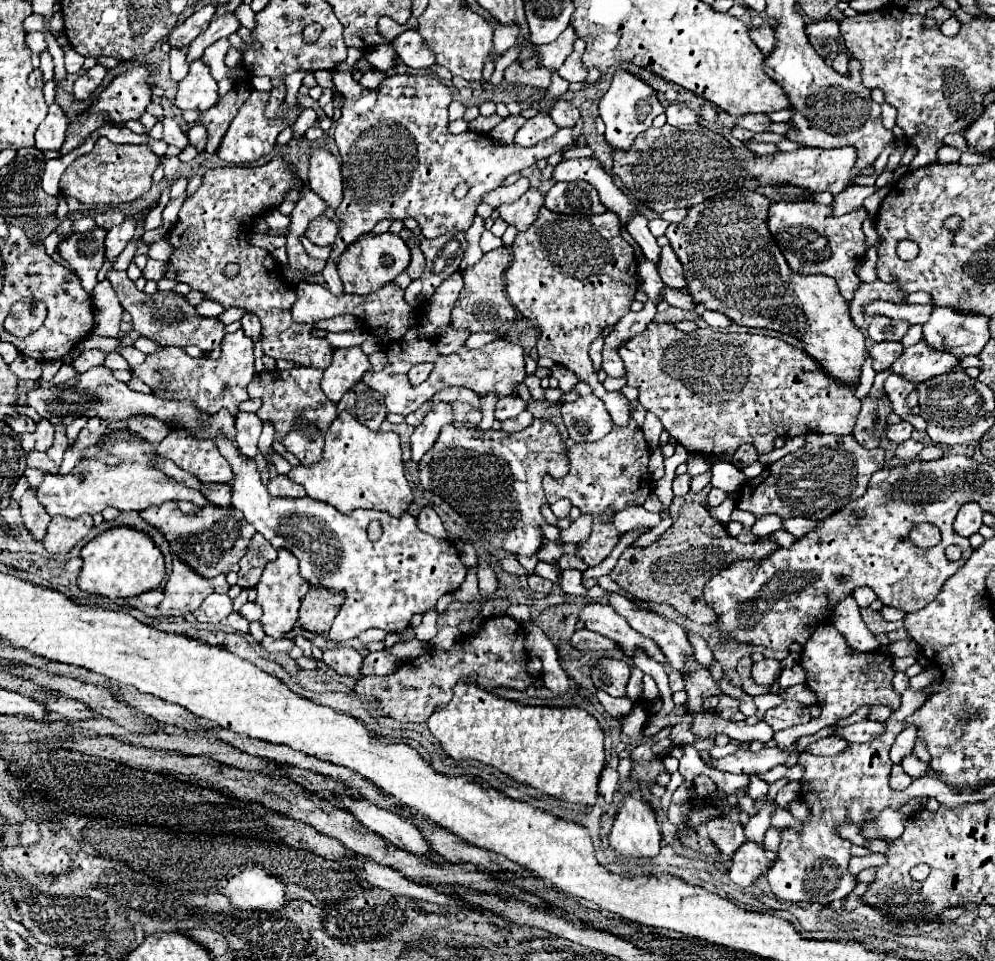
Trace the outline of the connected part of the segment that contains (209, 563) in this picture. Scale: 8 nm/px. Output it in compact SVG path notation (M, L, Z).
M165 502L161 506L149 506L141 510L141 518L161 530L163 538L169 542L171 552L203 578L239 572L239 560L245 556L249 540L257 532L249 522L245 522L241 510L235 508L205 506L195 516L185 516L175 502Z

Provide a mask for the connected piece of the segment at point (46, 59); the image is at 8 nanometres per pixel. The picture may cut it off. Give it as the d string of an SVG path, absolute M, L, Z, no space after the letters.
M49 52L41 54L41 72L43 73L43 82L49 82L53 78L53 60L51 60Z

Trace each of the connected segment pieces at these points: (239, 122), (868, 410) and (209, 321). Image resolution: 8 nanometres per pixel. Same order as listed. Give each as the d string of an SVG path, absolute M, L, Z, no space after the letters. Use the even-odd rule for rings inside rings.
M253 90L249 100L241 106L241 110L237 112L237 116L233 118L229 130L225 132L225 138L221 140L219 148L217 148L217 156L225 162L233 162L233 164L247 164L247 162L253 162L253 160L259 160L261 156L269 154L275 146L275 140L277 136L293 126L293 122L299 118L299 114L303 112L303 106L293 106L293 108L287 108L285 104L281 106L283 110L275 116L275 118L267 118L265 116L265 104L269 102L269 92L257 92Z
M887 396L863 398L863 406L857 416L857 424L853 428L853 438L867 450L877 448L885 432L885 422L889 412L891 412L891 402Z
M109 270L105 276L111 286L115 288L117 296L119 296L119 304L123 306L123 310L127 310L133 316L133 328L141 332L141 336L155 340L161 346L197 346L203 352L209 352L217 340L217 332L219 332L219 324L215 322L217 318L201 318L195 314L195 308L191 304L187 304L187 300L181 294L173 294L173 292L155 292L153 296L147 296L145 292L139 292L135 288L135 284L127 278L127 272L121 270ZM169 316L177 316L175 320L169 322Z

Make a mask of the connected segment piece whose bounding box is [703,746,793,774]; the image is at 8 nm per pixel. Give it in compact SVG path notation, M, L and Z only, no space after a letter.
M777 746L773 748L761 748L759 752L753 750L739 750L735 754L729 754L725 758L713 760L713 762L705 762L705 766L721 770L721 772L731 772L731 774L759 774L759 772L767 772L777 764L785 764L787 756L791 754L793 748L789 748L787 752L779 750Z

